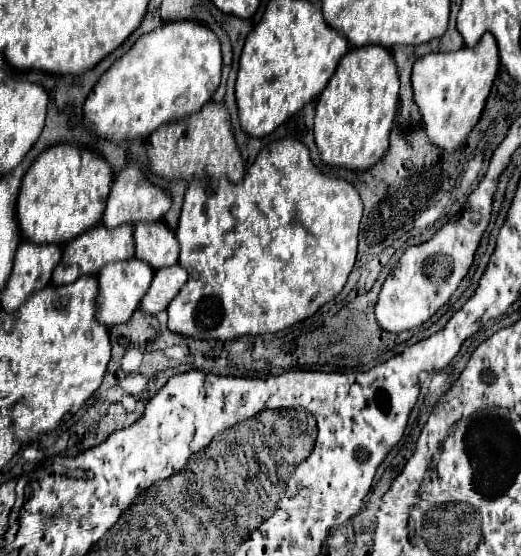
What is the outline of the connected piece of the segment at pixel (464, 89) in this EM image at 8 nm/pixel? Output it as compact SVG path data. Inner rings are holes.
M484 33L482 39L478 41L478 45L472 47L472 49L462 47L462 49L458 49L454 53L430 53L430 55L426 55L426 57L422 57L422 59L418 59L414 63L412 89L414 89L414 99L416 99L416 105L418 105L420 113L422 113L422 123L424 123L424 129L428 133L430 143L434 143L436 147L450 153L460 143L466 141L468 133L474 129L474 125L480 119L486 97L488 97L490 87L494 83L494 77L498 73L498 65L500 65L498 45L496 45L496 41L494 41L494 37L490 33Z

